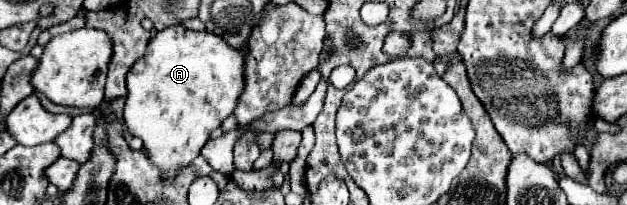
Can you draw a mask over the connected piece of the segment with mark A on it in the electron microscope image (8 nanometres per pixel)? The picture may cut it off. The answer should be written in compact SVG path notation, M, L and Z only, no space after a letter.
M169 26L149 40L145 56L137 60L127 74L129 94L123 120L127 130L143 140L143 150L147 158L163 172L161 178L169 180L201 154L201 148L209 140L211 132L219 128L221 122L235 110L241 88L243 56L239 50L227 46L225 40L211 32L193 32L185 26Z

